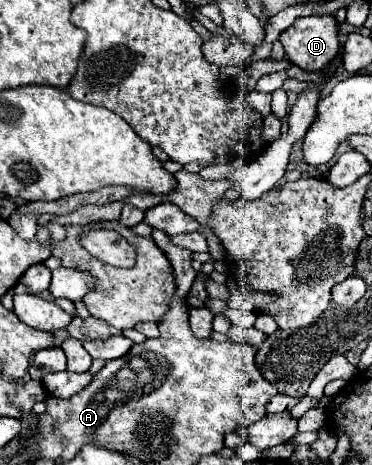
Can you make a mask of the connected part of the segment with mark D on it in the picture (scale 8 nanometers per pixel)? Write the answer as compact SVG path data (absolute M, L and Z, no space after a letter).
M303 16L303 18L297 18L287 30L281 32L279 40L285 48L287 60L305 72L321 72L341 54L341 40L339 40L335 16Z

